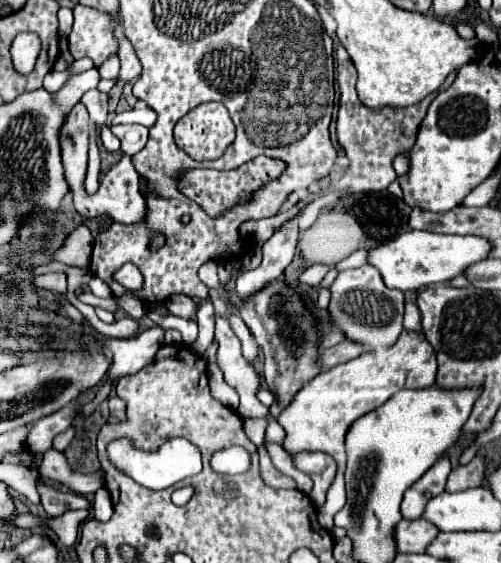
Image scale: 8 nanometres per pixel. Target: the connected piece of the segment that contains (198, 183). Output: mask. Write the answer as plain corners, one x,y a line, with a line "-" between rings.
258,156
254,160
237,167
237,170
231,170
231,172
193,168
181,178
181,190
185,190
185,194
189,194
189,198
199,202
201,208
209,216
217,216
223,210
227,210
229,206
233,206
233,202
241,202
253,190
261,188
269,178
275,178
277,174
281,174
281,170
285,170
285,164
277,162
273,158
267,158
267,156

